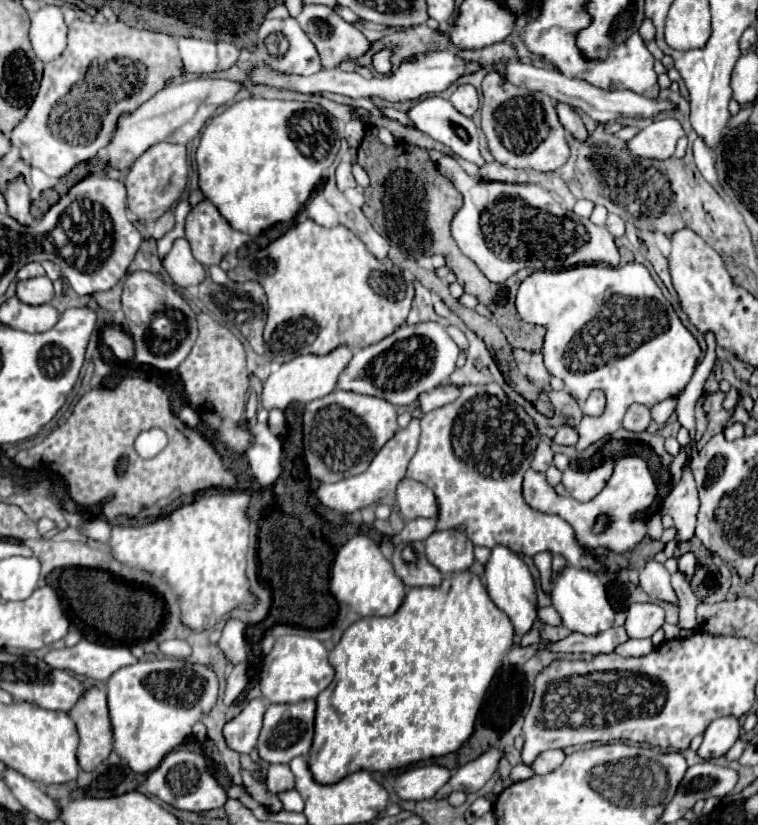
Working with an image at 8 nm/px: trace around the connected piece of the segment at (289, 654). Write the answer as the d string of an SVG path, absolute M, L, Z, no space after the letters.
M280 636L264 660L260 690L268 702L300 702L316 698L334 678L326 646L310 636Z

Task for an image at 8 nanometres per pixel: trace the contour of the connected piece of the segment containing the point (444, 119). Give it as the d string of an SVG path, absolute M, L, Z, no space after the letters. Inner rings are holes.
M428 96L428 98L422 98L414 104L414 108L408 112L408 116L414 120L414 124L418 126L420 132L428 134L430 138L442 142L444 146L448 146L454 154L474 162L476 166L483 166L486 164L480 156L480 144L478 144L478 132L476 132L476 126L474 122L468 118L468 116L462 116L448 100L440 98L440 96Z

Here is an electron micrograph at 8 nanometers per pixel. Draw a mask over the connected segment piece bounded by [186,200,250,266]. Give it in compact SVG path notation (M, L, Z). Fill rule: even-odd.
M202 200L186 216L186 240L194 258L204 266L212 266L244 246L250 236L234 230L212 202Z

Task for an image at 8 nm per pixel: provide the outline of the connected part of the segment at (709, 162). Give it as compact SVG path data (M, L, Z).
M696 138L694 142L694 160L698 170L702 172L702 176L722 194L720 186L718 186L718 178L716 178L716 168L714 168L714 158L712 158L712 150L706 148L706 142L702 138Z

